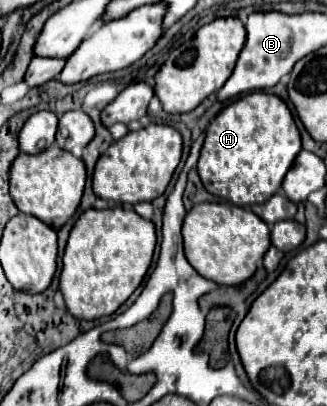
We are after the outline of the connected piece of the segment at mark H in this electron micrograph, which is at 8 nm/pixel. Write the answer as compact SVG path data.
M253 91L225 105L209 123L197 173L211 195L237 207L251 207L277 193L299 151L301 137L289 107L277 95Z

